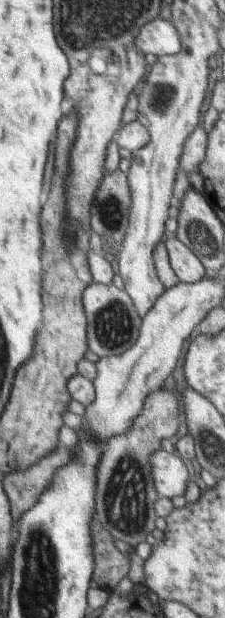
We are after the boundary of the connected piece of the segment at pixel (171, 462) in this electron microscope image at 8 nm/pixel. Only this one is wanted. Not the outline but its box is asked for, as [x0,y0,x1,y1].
[149,448,187,499]

